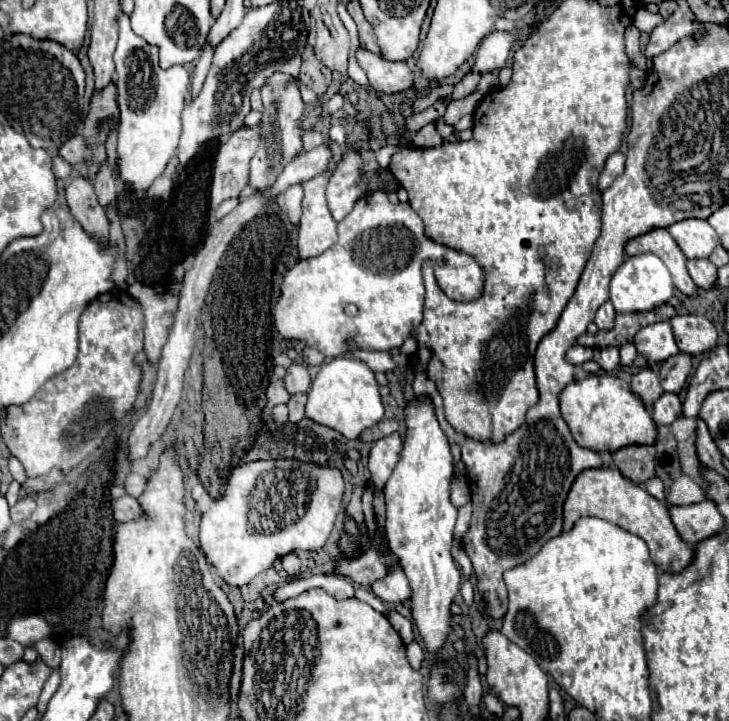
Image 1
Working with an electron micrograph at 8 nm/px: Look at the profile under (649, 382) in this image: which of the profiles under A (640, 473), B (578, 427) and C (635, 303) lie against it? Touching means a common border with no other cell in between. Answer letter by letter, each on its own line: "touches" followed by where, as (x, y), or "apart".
A: apart
B: touches (639, 398)
C: apart

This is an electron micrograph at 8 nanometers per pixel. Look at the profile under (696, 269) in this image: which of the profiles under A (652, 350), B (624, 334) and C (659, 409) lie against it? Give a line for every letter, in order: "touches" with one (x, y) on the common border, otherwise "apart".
A: apart
B: apart
C: apart

